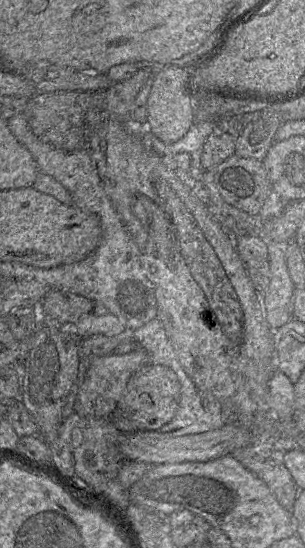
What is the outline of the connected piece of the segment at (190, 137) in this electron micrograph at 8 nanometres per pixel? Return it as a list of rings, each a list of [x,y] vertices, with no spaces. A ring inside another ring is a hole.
[[[206,121],[206,122],[194,122],[188,133],[178,140],[175,143],[172,144],[167,144],[163,141],[161,141],[158,137],[157,140],[153,139],[154,141],[154,147],[153,151],[148,151],[148,152],[153,152],[156,153],[156,151],[163,150],[163,153],[156,154],[171,170],[174,171],[175,173],[175,161],[174,161],[174,156],[180,154],[180,153],[187,153],[189,154],[191,158],[191,176],[197,180],[197,181],[203,181],[203,175],[205,170],[202,167],[201,164],[201,157],[203,153],[203,147],[204,143],[207,139],[207,137],[212,133],[213,129],[215,128],[216,121]]]

